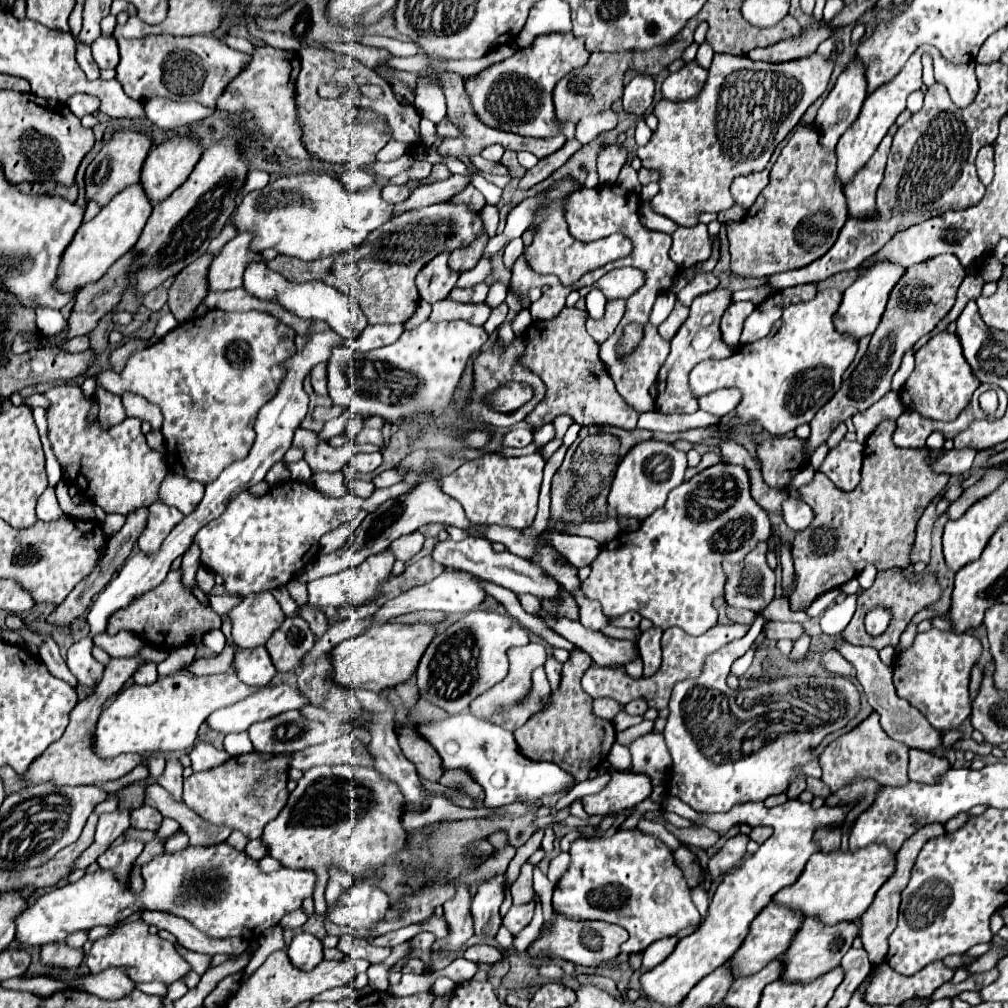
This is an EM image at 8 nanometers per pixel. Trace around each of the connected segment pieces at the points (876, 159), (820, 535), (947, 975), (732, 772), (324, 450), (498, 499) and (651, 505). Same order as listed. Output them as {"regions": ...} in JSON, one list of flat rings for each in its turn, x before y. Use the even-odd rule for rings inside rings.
{"regions":[[[887,134,881,140,877,152,871,156,871,160,857,172,853,182,845,188,849,218,865,220,865,218,877,216,875,194,877,194,877,184,881,184,881,180,883,180,889,146,891,146,891,136]],[[885,420,865,442,865,466,863,466,861,482,857,484,855,490,851,492,837,490,837,486,833,486,833,482,829,482,829,478,825,478,825,474,821,472,815,474,815,480,811,484,799,488,803,502,813,506,815,520,807,530,797,532,793,542,793,562,795,562,797,584,795,584,795,592,789,596,791,610,807,610,817,596,851,580,867,564,873,564,877,570,909,566,909,548,915,538,915,524,923,508,929,504,929,500,943,492,943,488,949,482,949,476,935,474,929,468,929,462,925,458,929,452,927,448,901,450,893,446,891,442,893,430,895,430,895,420]],[[933,962,925,966,925,970,919,970,913,976,903,976,891,970,887,964,879,968,879,972,873,976,873,980,867,986,865,1000,869,1004,897,1004,903,1006,909,998,925,998,931,996,937,986,951,980,953,970,943,966,943,962]],[[757,615,749,632,741,640,733,640,705,660,703,674,699,678,677,682,673,688,667,726,663,730,673,758,667,794,677,796,697,812,729,812,737,804,765,800,771,794,787,790,793,776,799,774,821,778,821,768,817,758,811,756,811,748,815,748,829,732,843,728,855,716,859,692,849,678,797,676,763,682,749,690,729,690,725,680,731,664,749,650,763,624,765,618],[739,726,743,726,743,734,733,734,733,730]],[[305,428,295,430,293,446,305,450,305,462,311,466,313,472,321,472,321,470,335,472,335,470,341,470,345,464,349,464,351,458,359,452,372,453,380,450,373,444,359,446,349,444,349,446,333,448,327,440,321,440,319,432,305,430]],[[485,452,483,456,465,462,453,474,443,476,441,488,461,502,467,518,473,524,499,524,523,530,531,526,535,518,543,466,545,460,539,454,509,458,497,452]],[[659,440,641,442,635,448,631,448,627,452,627,456,621,460,621,464,615,472,607,502,621,518,645,520,655,510,665,506,667,494,683,482,685,470,687,470,685,452,675,450,669,442,659,442]]]}

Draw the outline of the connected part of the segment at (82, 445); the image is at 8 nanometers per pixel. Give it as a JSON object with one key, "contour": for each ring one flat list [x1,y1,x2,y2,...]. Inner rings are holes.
{"contour":[[79,384,51,386,43,396,49,400,45,408,47,438,67,484,81,488,107,514,129,514,157,500,157,490,169,470,163,452,147,446,139,418,125,418,121,424,103,430,99,418,89,420,87,414,89,406,93,406,93,396,87,398]]}

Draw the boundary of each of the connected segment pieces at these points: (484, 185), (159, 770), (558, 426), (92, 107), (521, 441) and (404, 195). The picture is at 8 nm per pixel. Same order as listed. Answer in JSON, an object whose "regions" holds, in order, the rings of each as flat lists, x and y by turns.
{"regions":[[[473,173,471,175,471,184,485,196,485,200,489,202,489,204,497,204,499,200,501,200,501,188,497,188,495,184,491,184,491,182,487,182,483,176,479,173]],[[157,756,157,758,149,758,147,760,147,766,149,766,149,774,151,774,151,778,159,778,161,774,163,774,163,770,165,770,165,758,161,758,161,756]],[[559,416,557,420,553,420,553,428,555,428,555,438,563,438,567,428,573,424,573,420,569,416]],[[73,94,73,98,67,100,67,106,75,116,81,118,85,114,97,112,99,110,99,100,95,96,89,96,89,94]],[[513,429,507,432,503,438,505,447,521,448,534,440,533,432,529,429]],[[388,185,382,190,382,199,390,204,399,203,407,199,414,189,403,186]]]}

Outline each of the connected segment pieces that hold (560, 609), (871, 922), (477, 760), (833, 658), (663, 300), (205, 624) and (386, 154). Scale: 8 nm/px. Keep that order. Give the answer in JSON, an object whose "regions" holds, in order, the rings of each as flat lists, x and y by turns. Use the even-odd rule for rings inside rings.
{"regions":[[[559,588,559,590,561,590,561,594,557,594,557,602,541,600,541,606,553,616,565,616,571,620,579,620,579,606,577,606,573,594,569,594,565,588]],[[927,824,927,826,923,826,917,834,913,834,913,836,901,846,901,850,897,852,897,864,895,864,893,876,881,886,881,890,877,892,877,896,875,896,873,904,869,906,869,910,861,916,861,924,863,924,861,940,863,940,863,948,865,948,867,954,869,954,871,964,881,964,881,962,885,962,887,938,889,938,889,934,891,934,891,932,895,930,895,926,897,926,897,912,899,912,901,892,903,892,903,888,909,884,909,874,911,874,911,870,913,870,913,864,915,864,915,860,917,860,919,850,923,848,923,844,925,844,927,840,931,840,933,836,941,836,943,832,945,832,945,830,943,830,941,824]],[[461,712,457,716,449,716,437,722,427,722,417,726,419,734,431,742,431,746,439,752,445,770,449,768,469,768,475,782,479,782,485,790,485,808,497,808,503,804,511,804,517,798,521,800,539,800,541,796,553,796,559,792,569,792,575,786,573,774,561,770,553,762,537,762,521,754,517,750,517,742,513,732,491,724,487,720,475,718,469,712]],[[829,650,823,654,823,664,829,672,841,672,843,676,853,678,853,666,849,666,849,662,845,662,845,658,841,658,841,654,837,654,837,650]],[[665,292,661,294,655,304,653,304,653,310,649,314,649,324,651,326,659,326,673,310,673,304,675,304,675,294,673,292]],[[171,570,157,588,137,598,137,602,133,602,131,606,117,610,117,614,109,618,107,634,115,636,121,630,129,630,141,636,149,646,157,646,161,650,173,650,173,648,185,646,195,636,207,634,215,628,221,628,221,618,209,606,203,606,189,590,181,586,181,572],[167,634,177,634,177,636,167,638]],[[389,140,387,146,383,150,379,150,377,154,377,160,379,162,391,162,391,160,397,160,401,158,403,154,409,152,409,146,405,146,403,142,397,142,397,140]]]}

